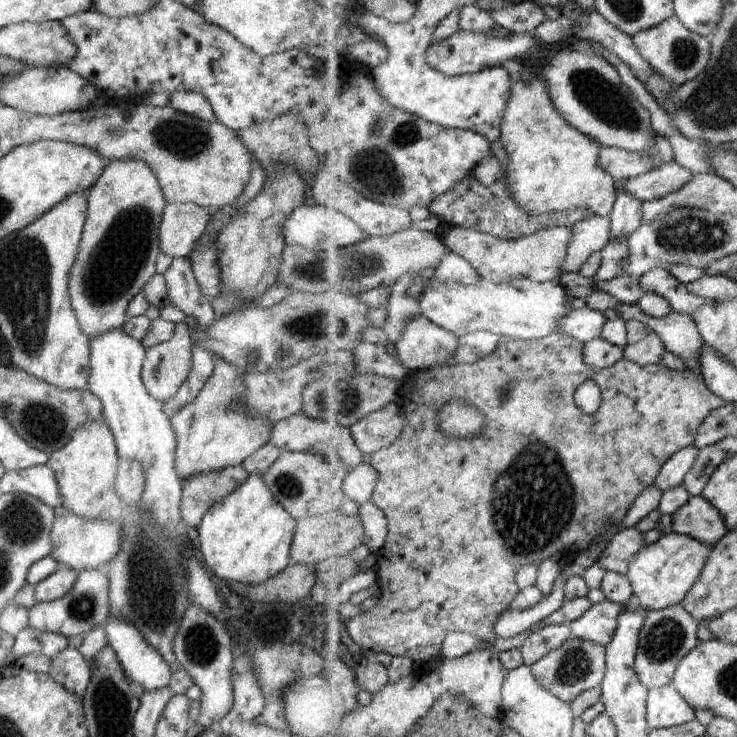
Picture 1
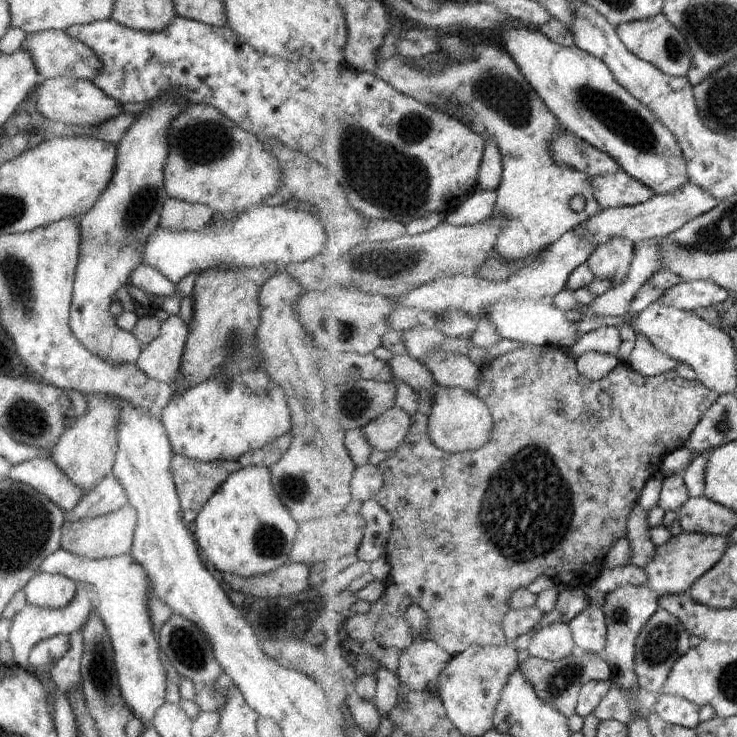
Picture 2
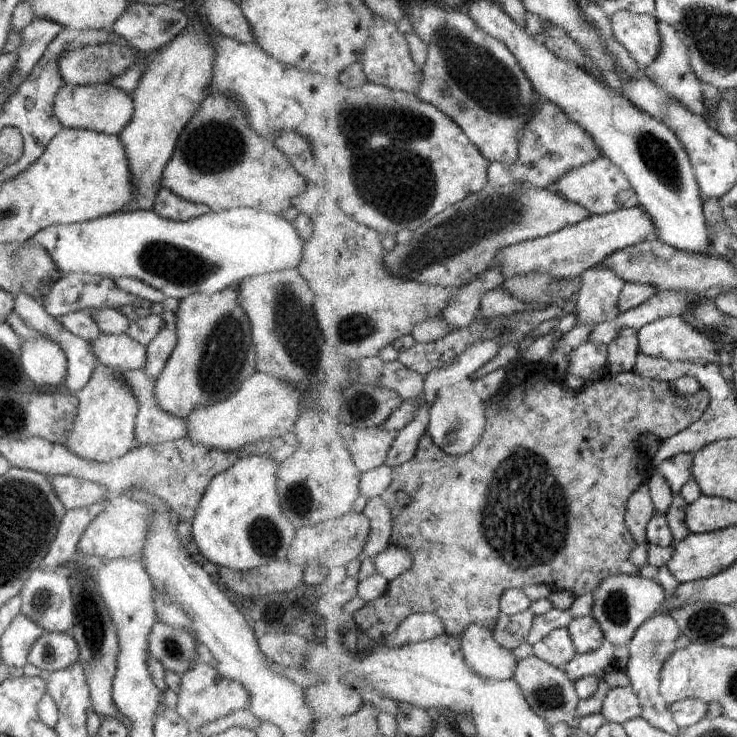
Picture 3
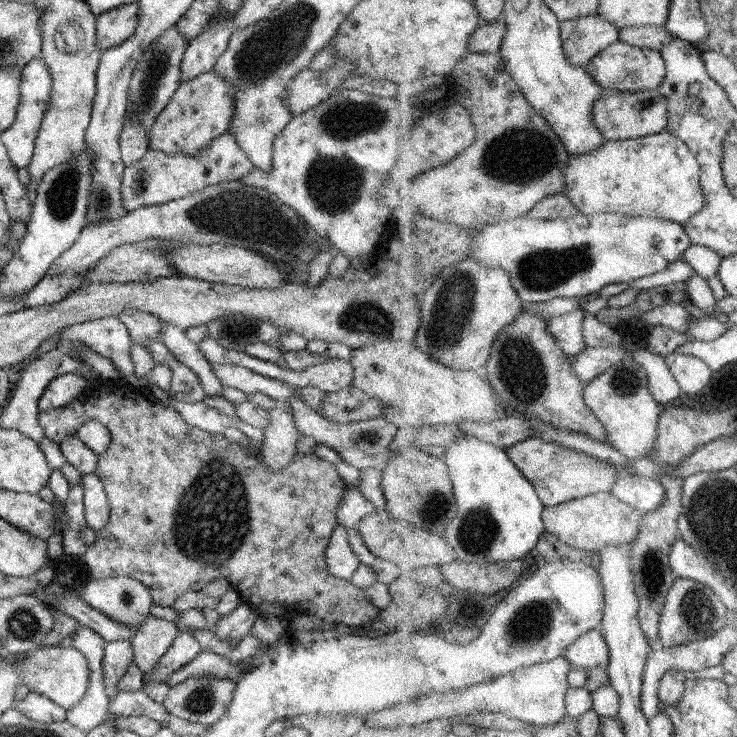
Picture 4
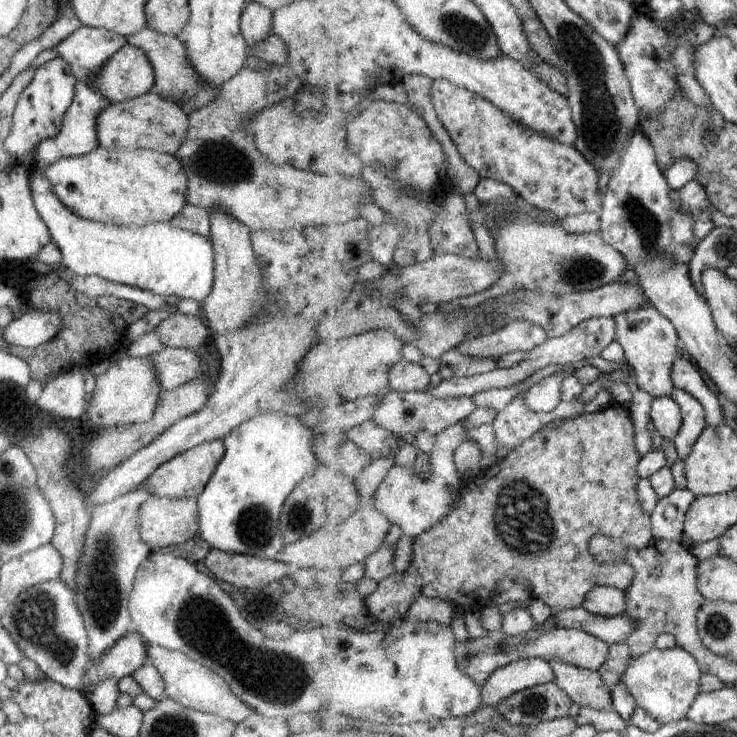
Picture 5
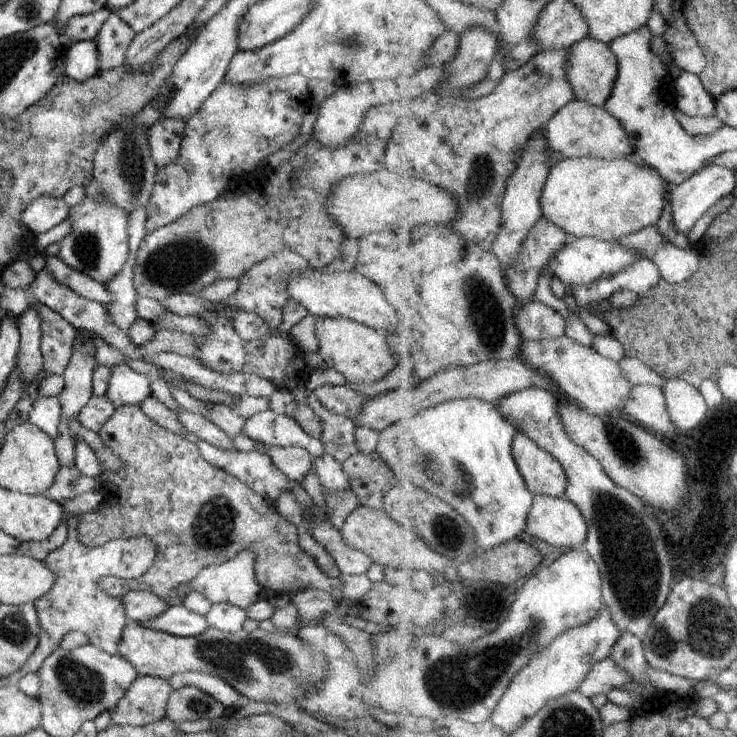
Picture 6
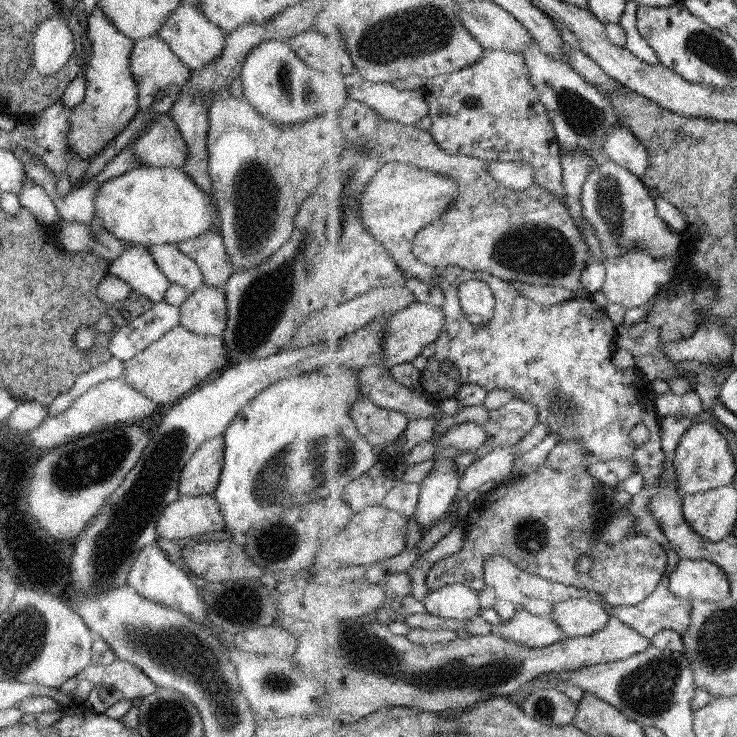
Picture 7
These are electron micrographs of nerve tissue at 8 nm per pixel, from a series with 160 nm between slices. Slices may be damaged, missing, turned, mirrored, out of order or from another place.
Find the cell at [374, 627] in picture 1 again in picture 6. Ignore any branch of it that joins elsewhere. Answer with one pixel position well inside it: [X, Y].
[197, 515]

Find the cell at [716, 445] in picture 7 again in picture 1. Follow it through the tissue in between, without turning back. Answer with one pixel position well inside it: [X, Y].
[733, 489]

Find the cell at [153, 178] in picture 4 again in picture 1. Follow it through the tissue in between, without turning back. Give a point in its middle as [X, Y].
[672, 177]

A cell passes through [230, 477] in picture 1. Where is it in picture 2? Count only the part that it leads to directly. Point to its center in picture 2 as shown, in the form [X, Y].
[195, 481]

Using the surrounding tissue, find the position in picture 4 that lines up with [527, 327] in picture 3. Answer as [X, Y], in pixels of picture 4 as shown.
[209, 327]

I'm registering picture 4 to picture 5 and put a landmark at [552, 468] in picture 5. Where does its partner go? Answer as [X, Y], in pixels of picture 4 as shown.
[184, 468]

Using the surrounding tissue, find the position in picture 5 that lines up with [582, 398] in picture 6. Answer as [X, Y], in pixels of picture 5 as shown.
[154, 398]

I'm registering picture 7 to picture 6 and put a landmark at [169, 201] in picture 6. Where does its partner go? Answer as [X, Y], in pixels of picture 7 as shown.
[567, 201]

